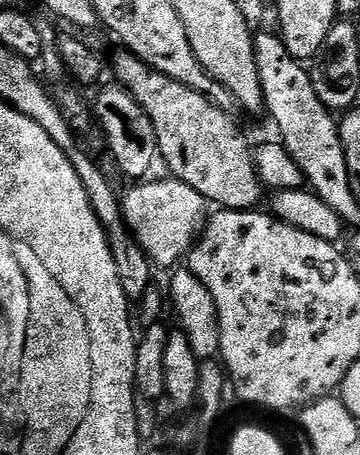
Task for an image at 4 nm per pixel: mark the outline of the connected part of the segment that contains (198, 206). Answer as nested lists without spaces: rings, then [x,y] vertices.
[[[165,177],[165,182],[144,180],[122,198],[124,218],[128,228],[136,236],[140,247],[148,254],[149,259],[157,267],[175,267],[176,261],[183,259],[191,251],[198,235],[206,225],[206,203],[204,197],[185,182],[177,182],[175,178]]]

